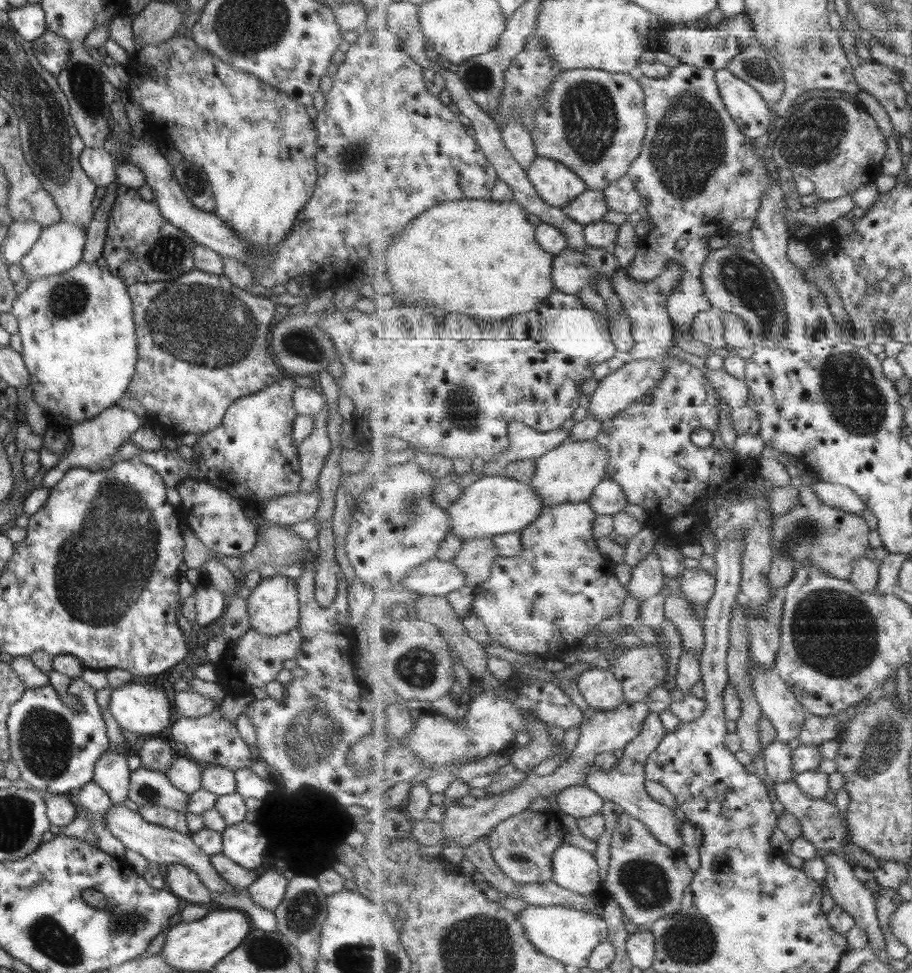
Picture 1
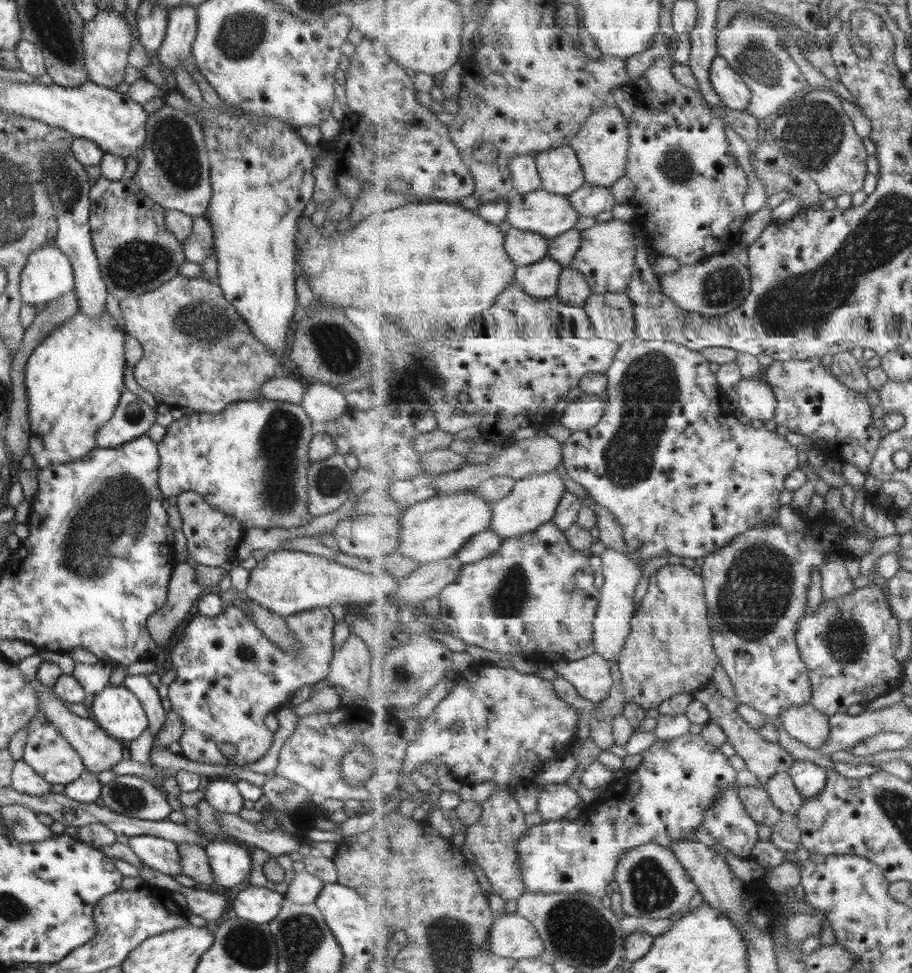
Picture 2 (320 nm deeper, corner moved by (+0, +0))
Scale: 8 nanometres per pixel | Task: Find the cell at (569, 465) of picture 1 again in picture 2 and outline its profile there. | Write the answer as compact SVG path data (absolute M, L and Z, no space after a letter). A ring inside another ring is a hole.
M554 470L548 473L536 473L529 478L516 481L509 497L493 503L493 522L491 522L490 530L495 531L501 539L511 539L533 533L555 518L565 491L565 482Z

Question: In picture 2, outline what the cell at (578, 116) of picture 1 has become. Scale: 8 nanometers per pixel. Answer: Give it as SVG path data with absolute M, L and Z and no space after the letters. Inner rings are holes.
M610 102L602 108L594 110L592 116L588 118L586 124L583 125L580 134L578 134L569 145L577 152L577 157L580 159L580 164L584 168L586 182L593 186L611 187L621 176L626 175L626 170L629 164L629 152L632 142L630 141L629 123L623 118L623 112Z

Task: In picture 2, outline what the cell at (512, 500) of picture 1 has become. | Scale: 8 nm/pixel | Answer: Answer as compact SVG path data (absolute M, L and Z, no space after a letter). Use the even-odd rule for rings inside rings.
M474 489L461 493L435 495L408 507L401 518L401 546L398 553L417 563L437 562L452 558L472 537L491 528L493 503L475 495Z

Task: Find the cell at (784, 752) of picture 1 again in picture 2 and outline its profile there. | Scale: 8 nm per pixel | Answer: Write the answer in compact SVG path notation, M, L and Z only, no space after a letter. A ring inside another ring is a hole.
M780 772L767 784L772 801L779 810L782 810L789 819L804 807L806 798L799 792L790 772Z

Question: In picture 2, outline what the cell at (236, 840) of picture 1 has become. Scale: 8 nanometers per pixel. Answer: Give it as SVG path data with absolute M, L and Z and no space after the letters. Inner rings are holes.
M210 841L204 848L213 884L231 888L241 884L250 871L250 858L239 843Z

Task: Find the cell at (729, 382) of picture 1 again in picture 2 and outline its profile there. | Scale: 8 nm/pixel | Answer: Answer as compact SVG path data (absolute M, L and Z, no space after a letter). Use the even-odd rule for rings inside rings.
M763 377L743 379L736 388L738 410L749 419L769 422L774 420L778 407L775 392Z

